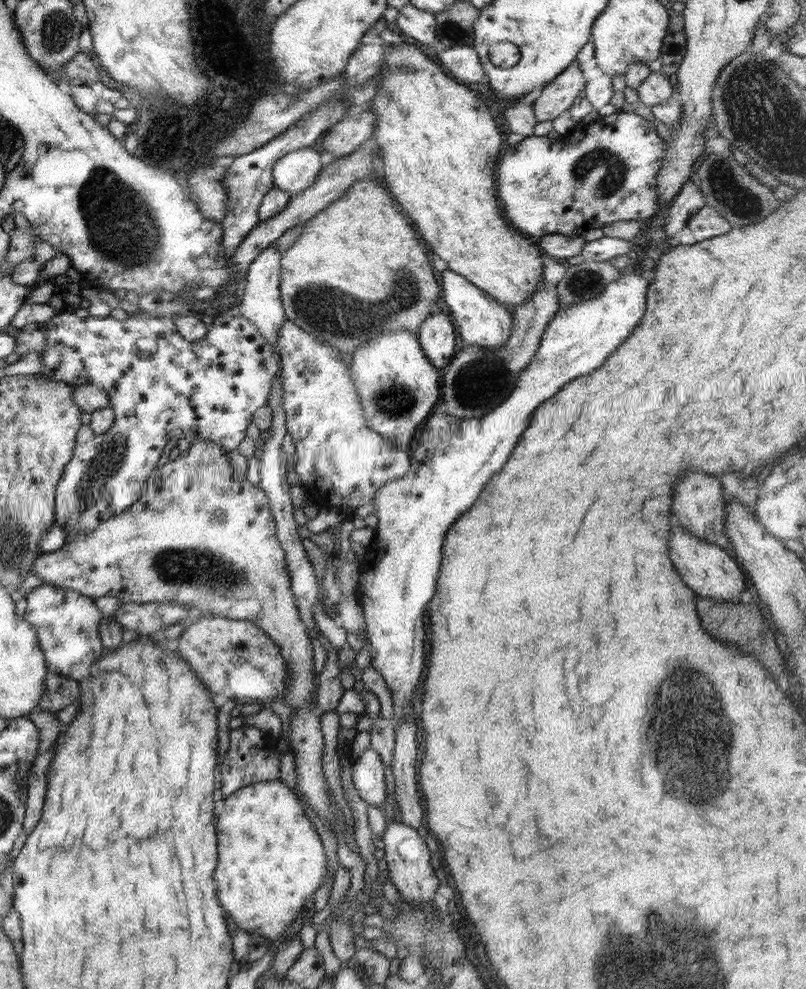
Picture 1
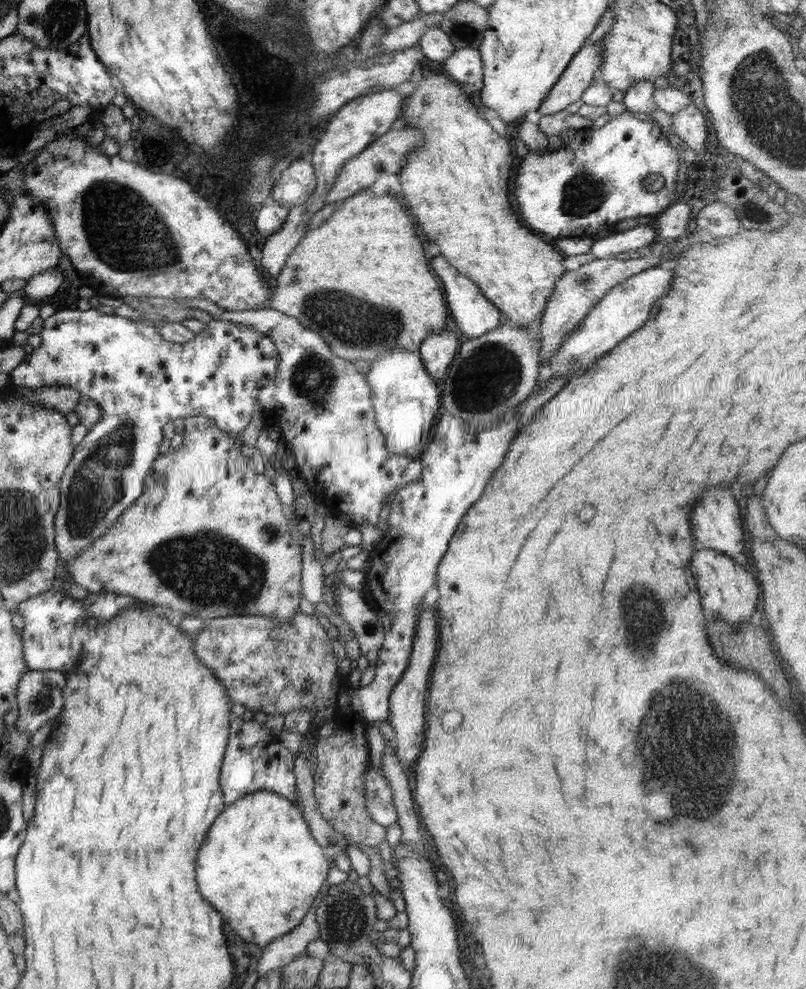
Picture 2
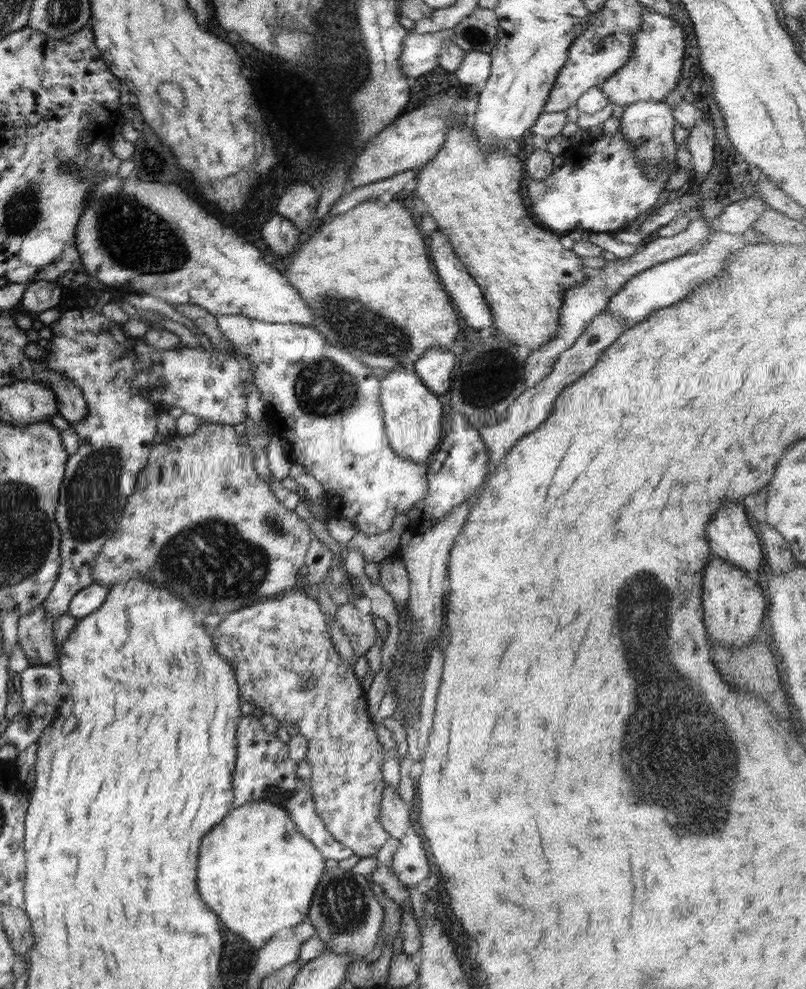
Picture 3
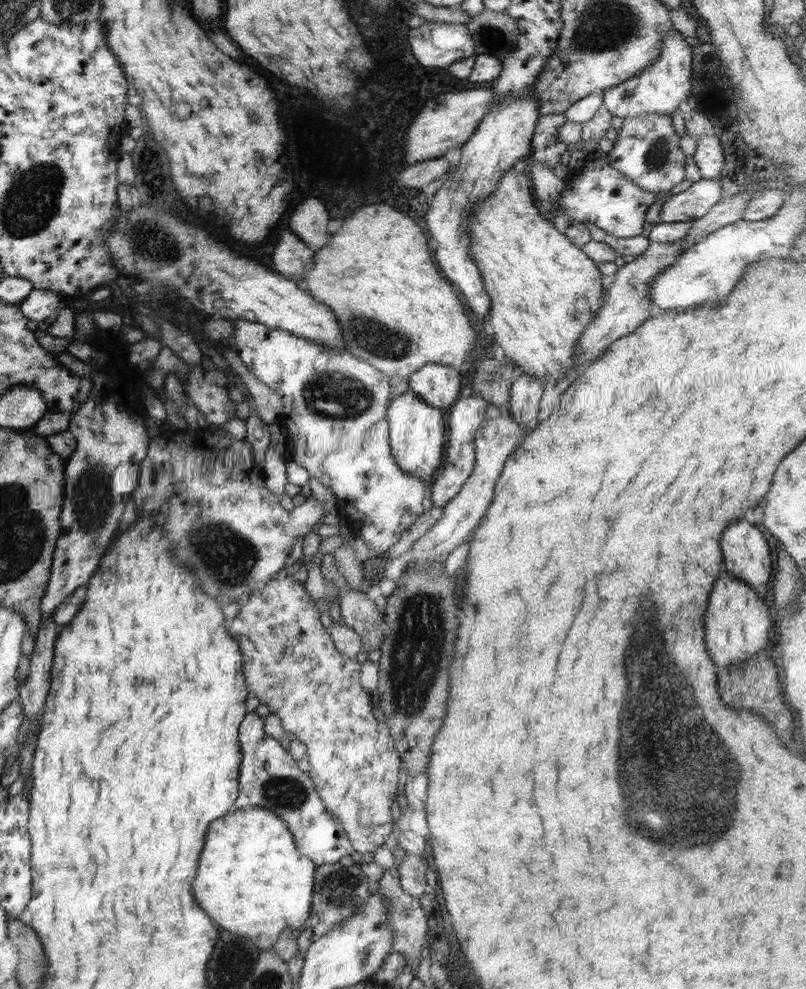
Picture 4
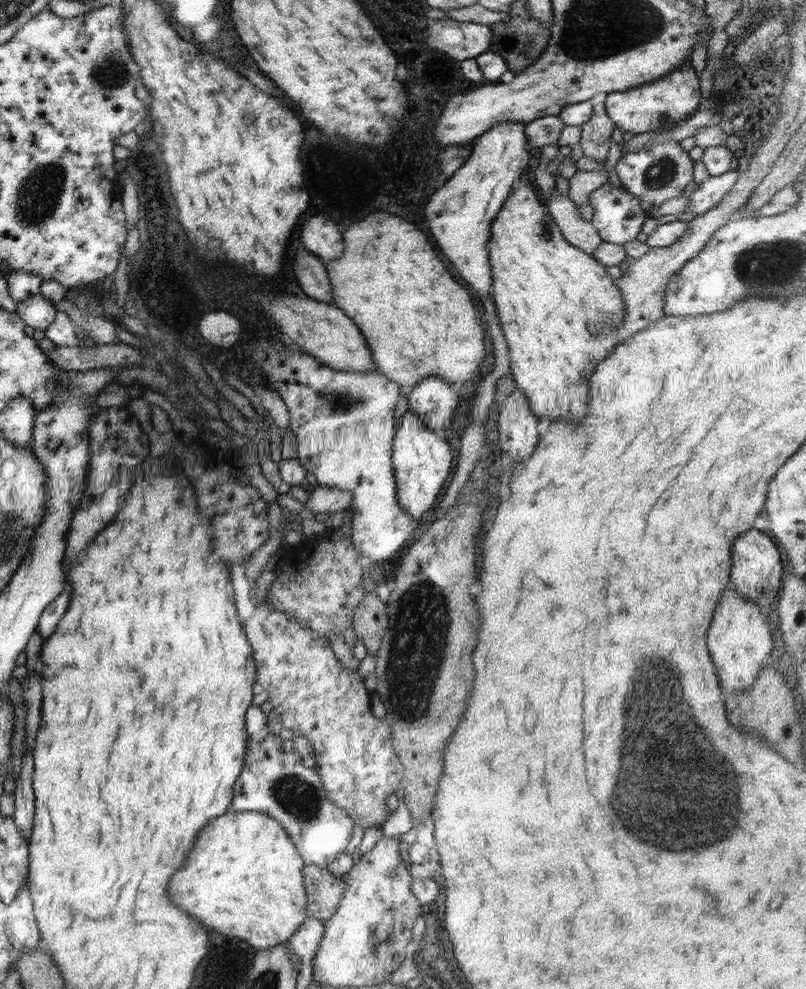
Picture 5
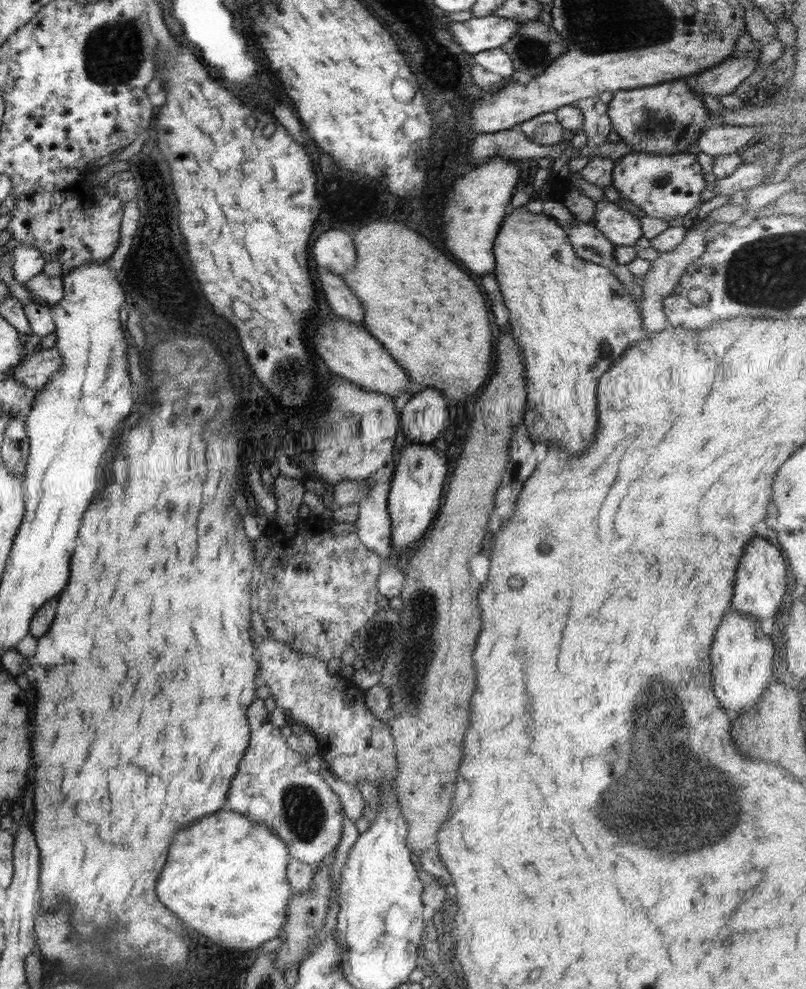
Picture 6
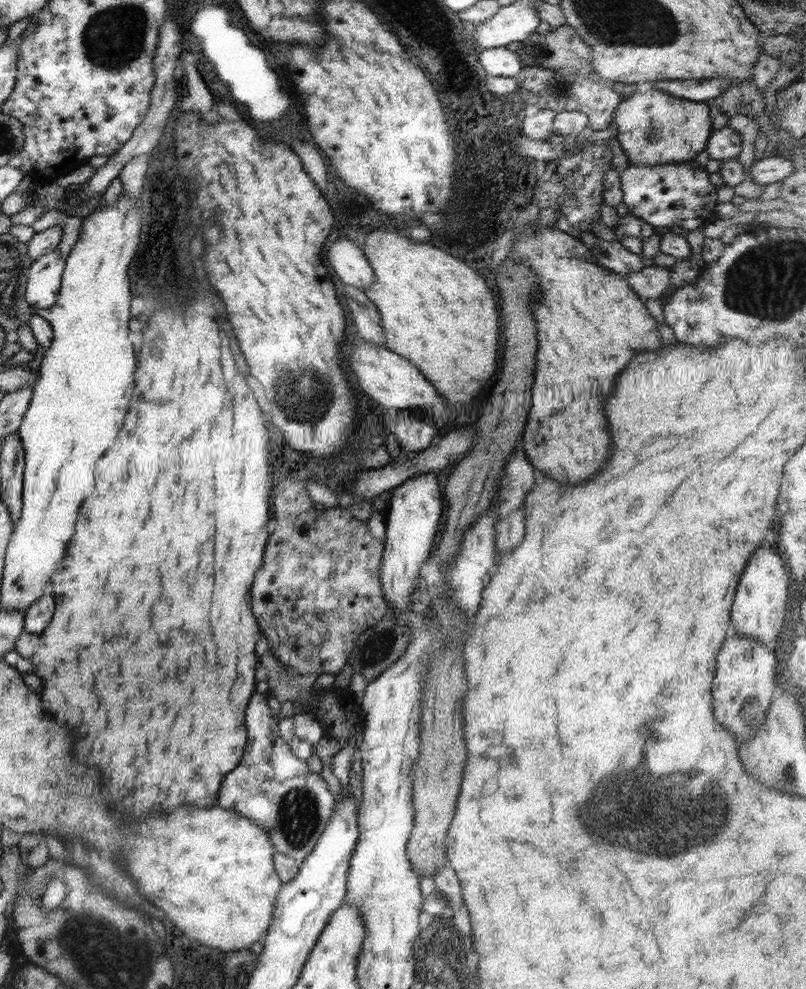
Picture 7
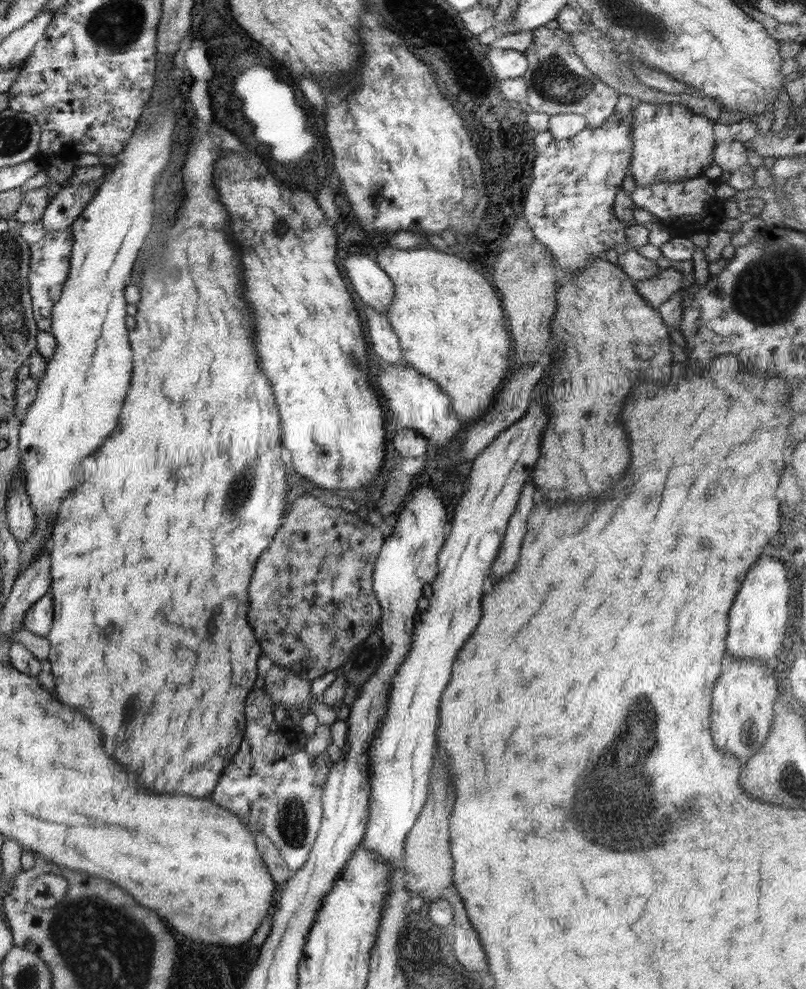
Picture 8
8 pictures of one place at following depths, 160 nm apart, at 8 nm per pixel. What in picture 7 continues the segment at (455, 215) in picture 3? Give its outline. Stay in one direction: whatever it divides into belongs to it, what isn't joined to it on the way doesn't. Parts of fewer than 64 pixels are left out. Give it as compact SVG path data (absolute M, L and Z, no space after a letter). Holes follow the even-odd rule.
M534 227L529 232L523 232L517 238L517 242L515 242L515 247L513 248L513 258L510 258L510 260L528 265L536 273L539 284L536 288L539 290L537 296L529 302L533 310L534 318L537 320L538 350L536 353L537 361L531 390L531 407L525 424L526 430L523 433L521 447L526 453L530 464L538 468L543 476L549 476L549 478L553 478L553 480L558 481L561 485L571 484L572 486L576 486L576 484L586 482L590 476L594 476L594 474L604 466L604 462L606 462L608 456L610 456L612 442L610 442L609 424L605 415L605 404L607 398L613 391L614 382L618 378L618 375L626 369L628 363L632 360L632 357L637 351L652 350L659 352L664 342L659 335L655 318L652 317L648 309L646 309L645 300L639 297L633 291L633 288L630 288L625 276L616 274L594 261L591 250L580 238L574 238L558 229L540 229Z

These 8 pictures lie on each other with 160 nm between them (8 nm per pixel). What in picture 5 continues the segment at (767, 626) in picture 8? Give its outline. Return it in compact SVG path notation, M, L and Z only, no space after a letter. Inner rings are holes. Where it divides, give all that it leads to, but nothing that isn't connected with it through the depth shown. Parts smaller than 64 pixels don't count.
M748 530L738 540L734 540L732 548L732 574L730 574L730 590L734 590L746 600L759 606L768 606L782 585L788 566L780 559L780 548L760 530Z

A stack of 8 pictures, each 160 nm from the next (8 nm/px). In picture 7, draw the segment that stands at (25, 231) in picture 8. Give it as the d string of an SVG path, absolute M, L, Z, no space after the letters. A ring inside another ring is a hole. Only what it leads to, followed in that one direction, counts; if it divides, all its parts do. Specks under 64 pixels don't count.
M60 249L42 253L30 266L25 288L25 299L36 309L49 309L56 302L65 259L60 256Z

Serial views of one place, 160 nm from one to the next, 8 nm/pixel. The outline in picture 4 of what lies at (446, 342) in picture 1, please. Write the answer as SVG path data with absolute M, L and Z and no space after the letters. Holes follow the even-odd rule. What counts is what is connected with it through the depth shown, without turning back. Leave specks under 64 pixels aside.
M428 364L409 376L410 391L430 406L448 410L460 398L460 376L456 370Z

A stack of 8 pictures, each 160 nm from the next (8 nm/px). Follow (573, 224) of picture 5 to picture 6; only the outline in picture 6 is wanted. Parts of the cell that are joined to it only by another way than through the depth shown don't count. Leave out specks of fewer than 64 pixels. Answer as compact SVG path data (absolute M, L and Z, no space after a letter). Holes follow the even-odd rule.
M575 215L574 218L575 225L567 231L567 235L576 254L594 264L613 268L618 263L615 259L616 245L610 242L592 223L580 222Z

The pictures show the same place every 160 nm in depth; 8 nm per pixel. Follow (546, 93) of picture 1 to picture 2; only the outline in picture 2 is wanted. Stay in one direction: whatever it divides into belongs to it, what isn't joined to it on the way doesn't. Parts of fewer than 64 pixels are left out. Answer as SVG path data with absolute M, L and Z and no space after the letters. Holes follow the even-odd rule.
M603 42L582 45L576 56L560 76L552 91L546 95L538 112L542 116L556 114L568 109L568 106L580 100L583 93L596 80L596 73L603 61Z

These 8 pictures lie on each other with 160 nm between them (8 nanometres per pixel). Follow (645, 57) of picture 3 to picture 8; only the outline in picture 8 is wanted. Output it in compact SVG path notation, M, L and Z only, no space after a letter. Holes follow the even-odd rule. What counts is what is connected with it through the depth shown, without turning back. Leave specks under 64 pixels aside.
M640 101L634 104L631 113L633 139L629 170L637 186L700 177L713 163L712 154L717 143L712 129L714 123L709 119L668 102L650 104Z

